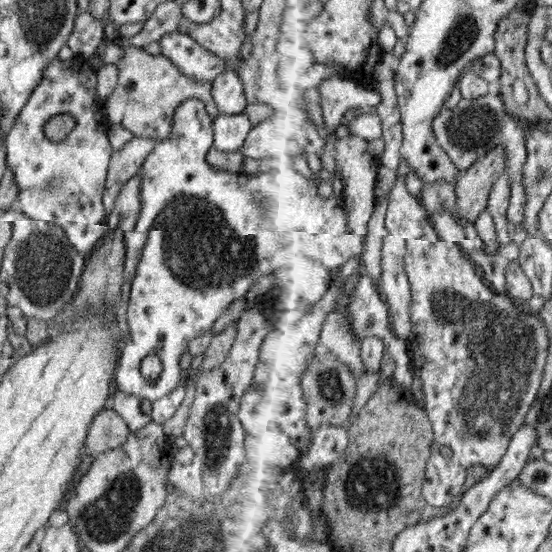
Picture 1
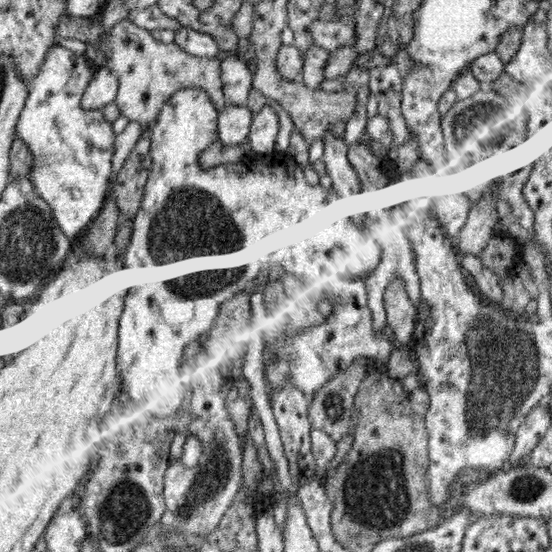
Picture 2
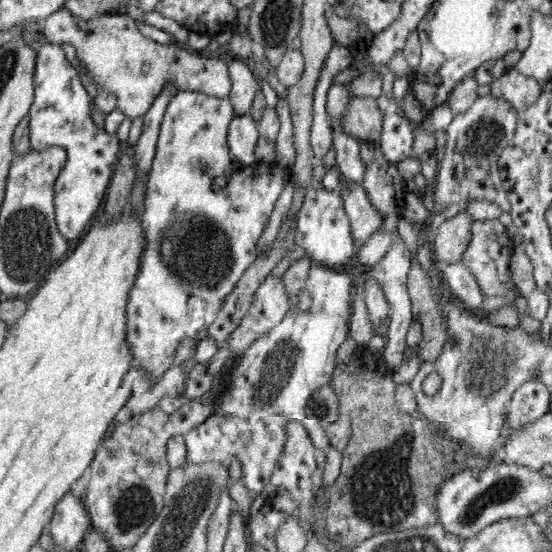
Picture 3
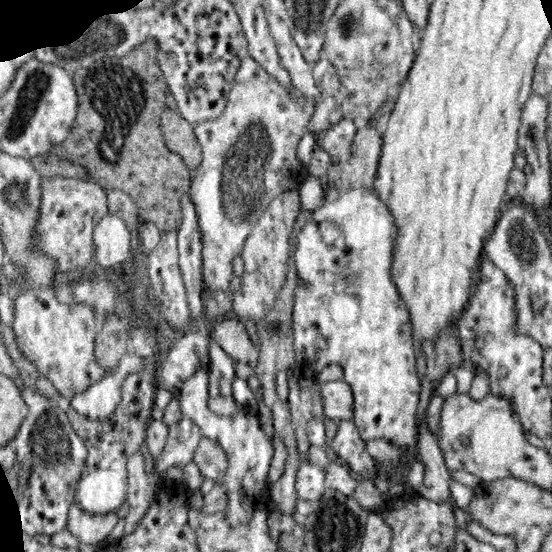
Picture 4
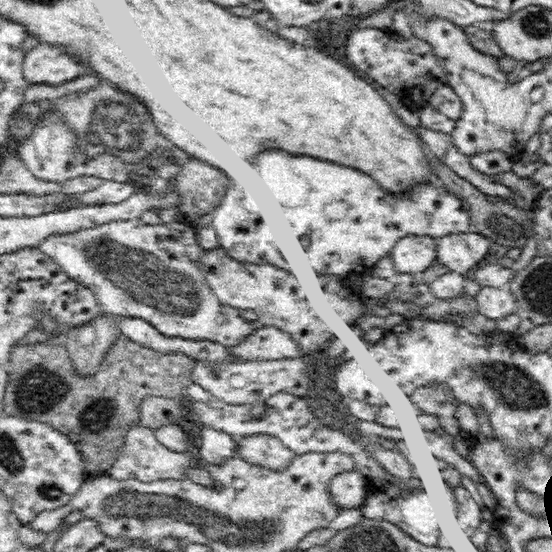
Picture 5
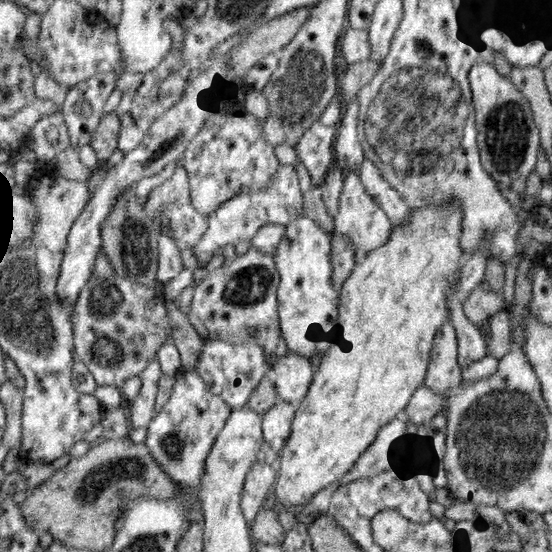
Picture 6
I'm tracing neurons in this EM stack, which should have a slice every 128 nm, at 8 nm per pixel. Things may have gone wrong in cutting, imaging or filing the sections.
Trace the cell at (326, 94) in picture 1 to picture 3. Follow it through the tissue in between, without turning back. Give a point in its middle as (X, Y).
(366, 220)

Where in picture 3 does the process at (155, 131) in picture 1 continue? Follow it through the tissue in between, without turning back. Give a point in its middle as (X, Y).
(115, 55)

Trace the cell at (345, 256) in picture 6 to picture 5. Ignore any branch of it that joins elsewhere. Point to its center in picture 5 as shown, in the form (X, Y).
(202, 189)

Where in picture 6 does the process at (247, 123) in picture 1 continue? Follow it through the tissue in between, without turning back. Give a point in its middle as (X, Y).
(293, 375)

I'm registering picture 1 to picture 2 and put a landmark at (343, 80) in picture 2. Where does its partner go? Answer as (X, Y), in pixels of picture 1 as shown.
(344, 82)

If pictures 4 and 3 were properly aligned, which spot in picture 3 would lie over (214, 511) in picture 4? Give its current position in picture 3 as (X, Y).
(392, 65)

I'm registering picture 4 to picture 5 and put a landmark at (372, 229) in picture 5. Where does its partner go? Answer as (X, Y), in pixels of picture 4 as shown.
(341, 347)

